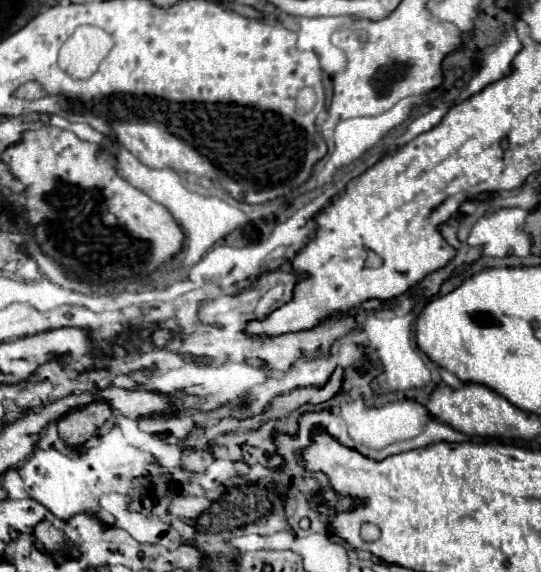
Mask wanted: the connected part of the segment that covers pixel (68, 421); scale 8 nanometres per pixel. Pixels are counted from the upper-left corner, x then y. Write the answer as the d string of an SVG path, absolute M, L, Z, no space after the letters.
M90 402L76 410L70 410L66 416L58 420L58 434L60 438L70 444L78 446L84 444L110 416L108 402Z

